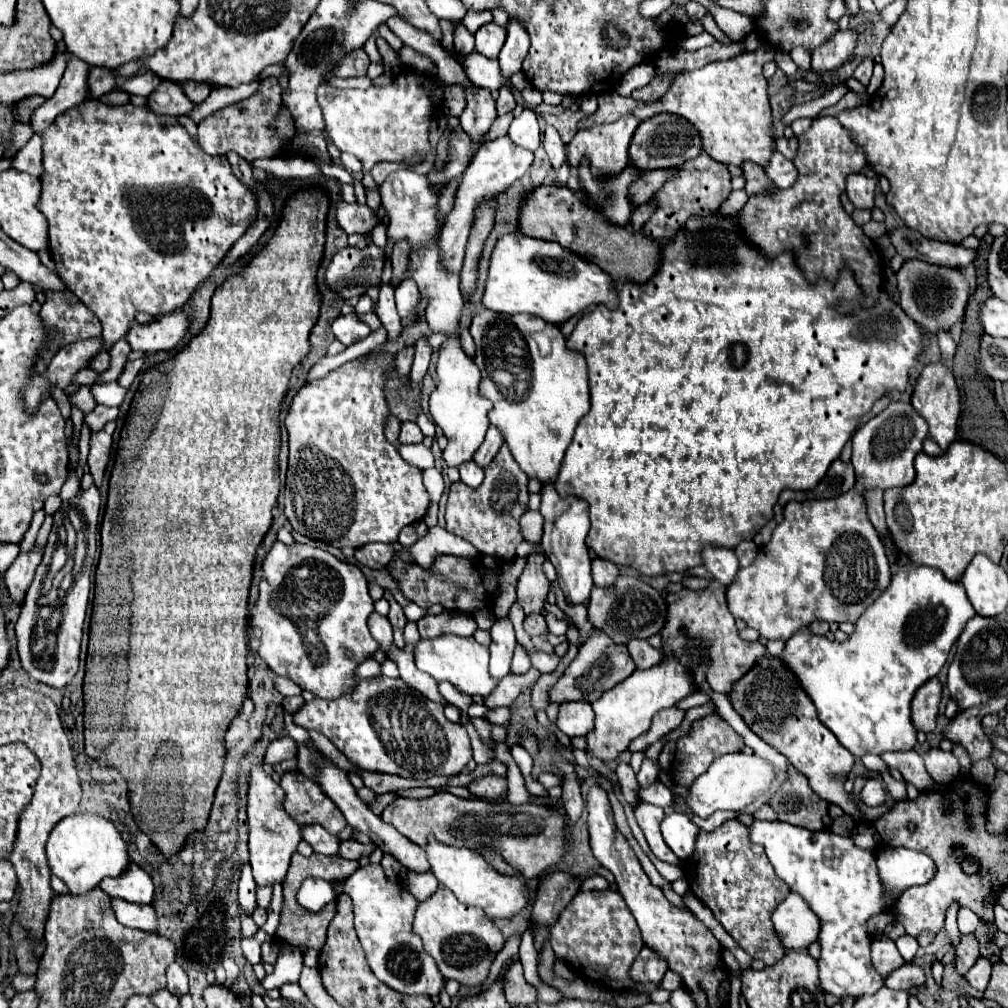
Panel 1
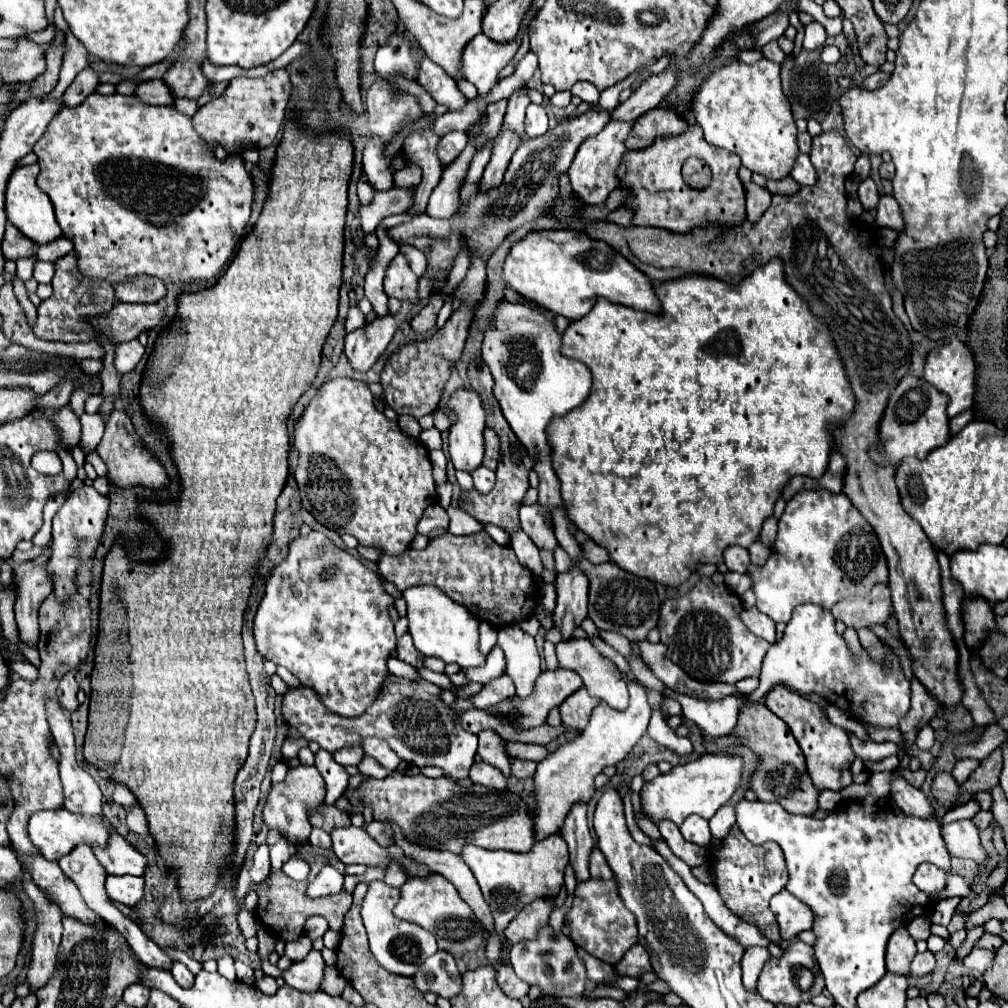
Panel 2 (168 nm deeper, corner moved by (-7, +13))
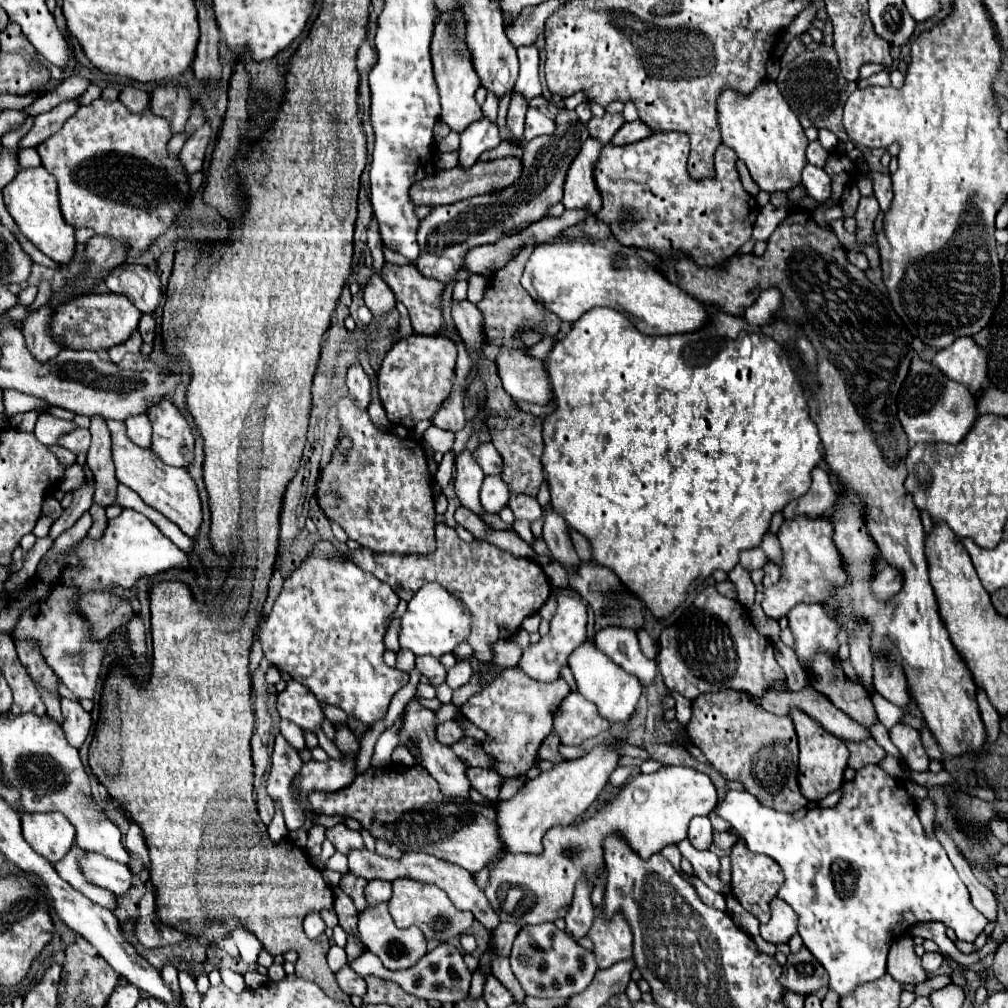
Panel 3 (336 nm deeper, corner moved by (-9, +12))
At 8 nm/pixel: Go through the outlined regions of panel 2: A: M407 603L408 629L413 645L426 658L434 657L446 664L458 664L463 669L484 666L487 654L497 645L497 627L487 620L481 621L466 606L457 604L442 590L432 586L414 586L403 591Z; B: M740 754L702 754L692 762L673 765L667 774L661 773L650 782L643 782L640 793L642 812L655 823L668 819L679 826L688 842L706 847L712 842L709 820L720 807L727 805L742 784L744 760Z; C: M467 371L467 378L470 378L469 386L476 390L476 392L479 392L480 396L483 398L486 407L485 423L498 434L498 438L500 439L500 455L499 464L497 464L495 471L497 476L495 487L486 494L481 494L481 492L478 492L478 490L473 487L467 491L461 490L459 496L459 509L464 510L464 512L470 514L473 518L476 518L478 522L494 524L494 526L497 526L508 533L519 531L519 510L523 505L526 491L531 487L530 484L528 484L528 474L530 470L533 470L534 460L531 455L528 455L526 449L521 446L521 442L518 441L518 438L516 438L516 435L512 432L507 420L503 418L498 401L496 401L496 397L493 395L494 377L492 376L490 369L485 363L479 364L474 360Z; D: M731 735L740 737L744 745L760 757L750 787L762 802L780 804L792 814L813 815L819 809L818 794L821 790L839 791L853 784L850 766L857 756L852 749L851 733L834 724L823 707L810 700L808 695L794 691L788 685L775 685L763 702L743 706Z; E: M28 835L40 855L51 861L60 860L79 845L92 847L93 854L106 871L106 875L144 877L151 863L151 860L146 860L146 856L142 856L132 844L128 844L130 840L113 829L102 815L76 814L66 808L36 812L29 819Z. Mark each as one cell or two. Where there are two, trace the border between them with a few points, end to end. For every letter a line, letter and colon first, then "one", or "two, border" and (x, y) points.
A: two, border (481, 621), (477, 628), (477, 647), (486, 657)
B: two, border (708, 821), (700, 815), (691, 813), (679, 826)
C: one
D: two, border (763, 702), (787, 725), (804, 756), (807, 773), (813, 785), (819, 791)
E: two, border (113, 829), (107, 839), (107, 843), (102, 847), (96, 846), (93, 849)

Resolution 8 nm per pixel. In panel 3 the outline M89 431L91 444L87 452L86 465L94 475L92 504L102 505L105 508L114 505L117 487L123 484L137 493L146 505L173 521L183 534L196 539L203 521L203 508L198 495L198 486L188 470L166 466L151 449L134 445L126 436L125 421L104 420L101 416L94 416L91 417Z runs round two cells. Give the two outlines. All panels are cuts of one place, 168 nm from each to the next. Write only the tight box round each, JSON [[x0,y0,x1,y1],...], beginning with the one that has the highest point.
[[86,416,118,508],[105,419,203,539]]

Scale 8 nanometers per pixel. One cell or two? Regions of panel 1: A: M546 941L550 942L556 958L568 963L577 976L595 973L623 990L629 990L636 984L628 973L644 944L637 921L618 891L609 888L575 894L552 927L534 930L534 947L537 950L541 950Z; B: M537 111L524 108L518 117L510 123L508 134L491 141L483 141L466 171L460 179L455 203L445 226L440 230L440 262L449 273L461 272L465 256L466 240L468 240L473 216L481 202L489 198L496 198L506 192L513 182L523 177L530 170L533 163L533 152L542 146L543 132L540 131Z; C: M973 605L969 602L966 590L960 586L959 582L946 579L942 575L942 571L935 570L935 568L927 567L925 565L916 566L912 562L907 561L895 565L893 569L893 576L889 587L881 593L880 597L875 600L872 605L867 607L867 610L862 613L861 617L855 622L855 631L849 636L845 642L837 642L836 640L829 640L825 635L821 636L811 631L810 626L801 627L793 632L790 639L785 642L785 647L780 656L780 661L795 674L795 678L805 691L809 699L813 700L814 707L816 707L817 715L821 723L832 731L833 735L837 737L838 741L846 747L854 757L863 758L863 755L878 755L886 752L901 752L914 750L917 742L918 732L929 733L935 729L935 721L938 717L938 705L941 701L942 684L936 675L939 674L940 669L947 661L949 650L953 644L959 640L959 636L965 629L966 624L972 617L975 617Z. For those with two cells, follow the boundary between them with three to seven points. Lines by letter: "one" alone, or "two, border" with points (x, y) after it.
A: one
B: two, border (508, 134), (518, 146), (522, 146), (532, 152)
C: two, border (936, 676), (929, 678), (912, 695), (910, 700), (910, 722), (917, 732)

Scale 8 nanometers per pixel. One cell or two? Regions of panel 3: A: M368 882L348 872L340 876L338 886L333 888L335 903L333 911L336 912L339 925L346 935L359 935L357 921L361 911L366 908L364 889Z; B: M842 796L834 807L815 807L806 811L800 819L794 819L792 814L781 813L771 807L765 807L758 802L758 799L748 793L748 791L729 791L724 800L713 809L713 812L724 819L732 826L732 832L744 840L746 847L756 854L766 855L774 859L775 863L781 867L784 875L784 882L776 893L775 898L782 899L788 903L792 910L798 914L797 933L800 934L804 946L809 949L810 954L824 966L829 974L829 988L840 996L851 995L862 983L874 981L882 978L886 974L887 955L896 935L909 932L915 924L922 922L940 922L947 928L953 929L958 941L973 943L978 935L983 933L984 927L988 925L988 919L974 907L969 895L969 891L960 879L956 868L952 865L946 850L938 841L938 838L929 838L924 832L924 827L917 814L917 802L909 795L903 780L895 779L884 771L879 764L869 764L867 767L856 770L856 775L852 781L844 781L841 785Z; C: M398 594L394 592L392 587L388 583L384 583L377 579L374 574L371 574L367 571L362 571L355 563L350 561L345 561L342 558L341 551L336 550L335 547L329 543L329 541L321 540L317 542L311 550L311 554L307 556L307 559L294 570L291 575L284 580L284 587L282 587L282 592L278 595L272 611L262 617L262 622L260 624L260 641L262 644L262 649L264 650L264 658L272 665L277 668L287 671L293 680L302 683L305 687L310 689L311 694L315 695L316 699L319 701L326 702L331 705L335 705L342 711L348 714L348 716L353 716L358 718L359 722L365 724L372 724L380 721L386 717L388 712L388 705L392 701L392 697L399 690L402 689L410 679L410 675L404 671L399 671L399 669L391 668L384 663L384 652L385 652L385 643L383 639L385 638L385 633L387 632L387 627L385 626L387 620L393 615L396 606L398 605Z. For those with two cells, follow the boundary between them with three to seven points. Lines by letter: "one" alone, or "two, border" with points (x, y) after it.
A: two, border (337, 887), (351, 898), (353, 904), (360, 911)
B: one
C: one

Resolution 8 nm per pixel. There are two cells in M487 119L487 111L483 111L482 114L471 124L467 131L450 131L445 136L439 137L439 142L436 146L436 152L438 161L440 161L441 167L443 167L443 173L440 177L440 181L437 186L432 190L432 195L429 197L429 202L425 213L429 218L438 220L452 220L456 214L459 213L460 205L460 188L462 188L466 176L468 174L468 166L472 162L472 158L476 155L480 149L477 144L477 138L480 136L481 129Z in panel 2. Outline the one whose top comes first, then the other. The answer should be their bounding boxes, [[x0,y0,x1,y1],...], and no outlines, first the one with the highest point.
[[425,111,487,220],[436,131,467,167]]

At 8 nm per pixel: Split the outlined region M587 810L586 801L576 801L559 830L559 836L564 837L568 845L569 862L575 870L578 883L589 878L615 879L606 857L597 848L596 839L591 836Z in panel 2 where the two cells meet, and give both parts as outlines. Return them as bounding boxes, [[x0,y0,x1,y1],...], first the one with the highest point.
[[559,801,597,883],[589,848,615,880]]

